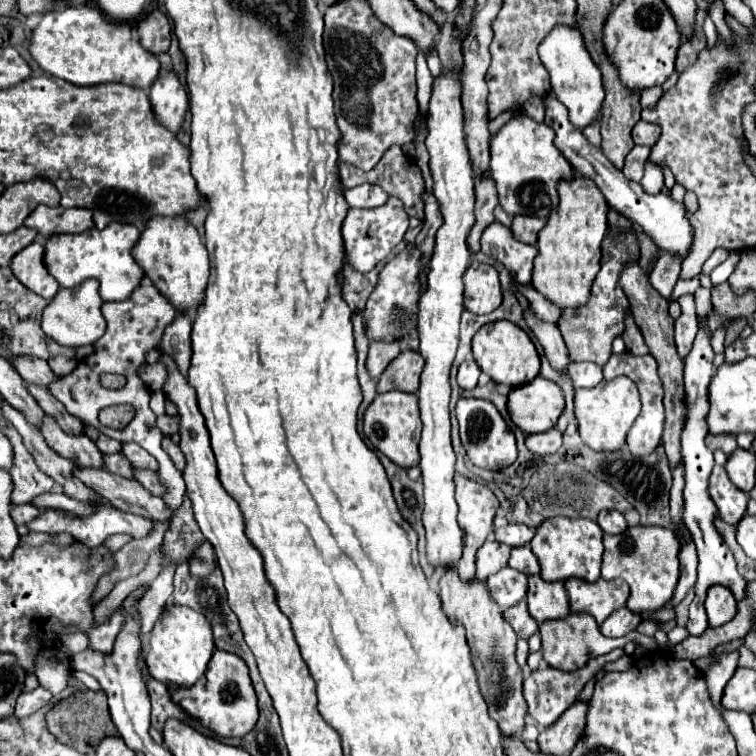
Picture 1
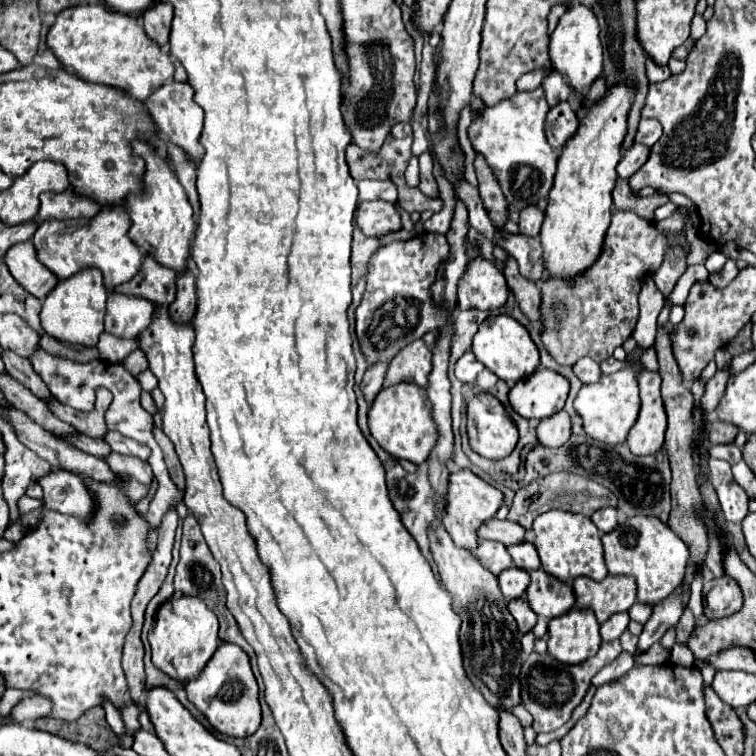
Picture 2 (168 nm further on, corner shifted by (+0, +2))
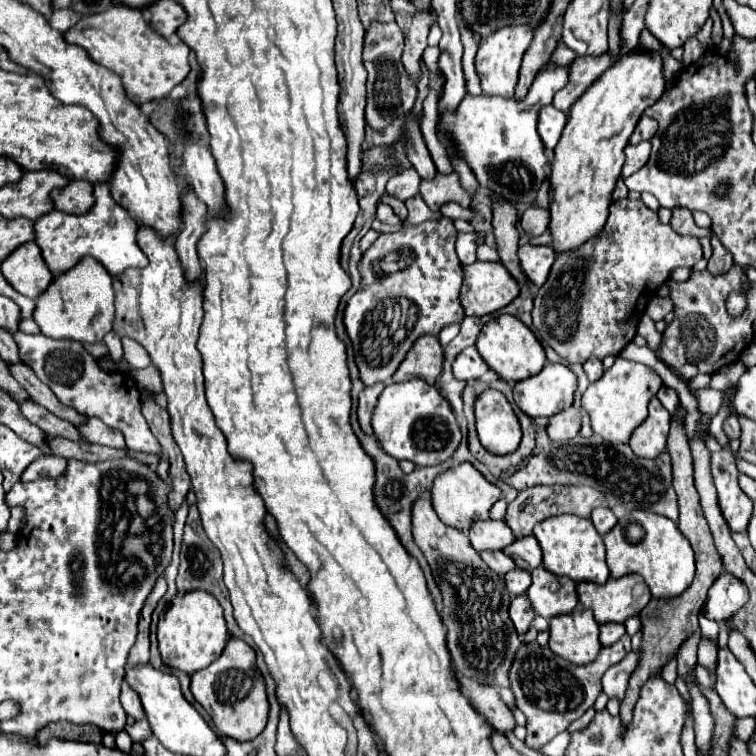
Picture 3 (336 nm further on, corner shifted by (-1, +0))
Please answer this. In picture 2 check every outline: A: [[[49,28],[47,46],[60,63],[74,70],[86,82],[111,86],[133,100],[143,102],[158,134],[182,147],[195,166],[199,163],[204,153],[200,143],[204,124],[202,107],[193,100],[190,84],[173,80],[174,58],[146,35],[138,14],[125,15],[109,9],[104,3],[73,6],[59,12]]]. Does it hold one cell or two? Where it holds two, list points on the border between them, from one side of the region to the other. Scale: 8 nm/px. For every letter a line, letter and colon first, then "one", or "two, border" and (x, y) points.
A: two, border (172, 80), (165, 81), (143, 102)

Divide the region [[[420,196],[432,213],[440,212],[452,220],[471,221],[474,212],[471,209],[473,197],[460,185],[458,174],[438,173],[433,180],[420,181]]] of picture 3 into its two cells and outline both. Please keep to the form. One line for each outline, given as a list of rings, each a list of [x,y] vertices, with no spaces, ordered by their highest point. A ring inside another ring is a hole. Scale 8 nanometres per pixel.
[[[438,173],[433,180],[420,181],[420,196],[432,213],[438,213],[441,205],[455,202],[466,208],[471,207],[473,197],[460,185],[458,174],[443,175]]]
[[[447,202],[441,205],[439,212],[442,214],[442,216],[451,218],[452,220],[460,219],[471,221],[472,217],[474,216],[474,212],[472,211],[471,207],[465,209],[455,202]]]

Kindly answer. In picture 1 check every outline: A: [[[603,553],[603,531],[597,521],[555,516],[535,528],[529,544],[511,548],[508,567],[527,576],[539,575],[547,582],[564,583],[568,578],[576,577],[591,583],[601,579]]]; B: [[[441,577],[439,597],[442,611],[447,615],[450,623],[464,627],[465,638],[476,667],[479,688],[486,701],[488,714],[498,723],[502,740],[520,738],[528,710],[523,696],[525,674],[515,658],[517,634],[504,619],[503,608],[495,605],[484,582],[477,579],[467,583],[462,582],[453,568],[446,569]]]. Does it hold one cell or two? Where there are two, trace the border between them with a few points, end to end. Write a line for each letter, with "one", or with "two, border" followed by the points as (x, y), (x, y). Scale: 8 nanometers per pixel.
A: two, border (529, 544), (531, 551), (537, 557), (539, 574)
B: one

